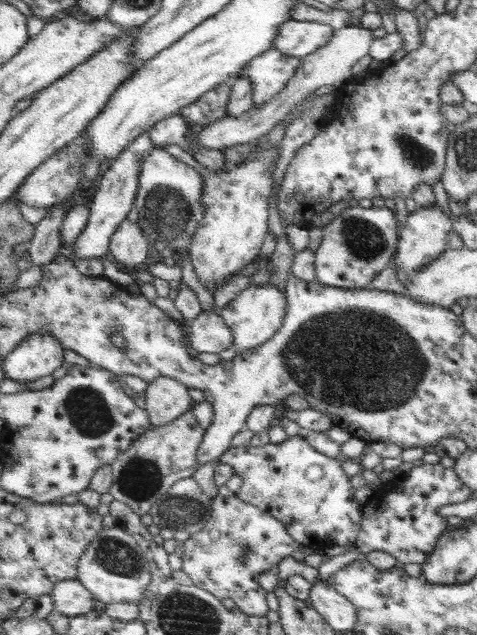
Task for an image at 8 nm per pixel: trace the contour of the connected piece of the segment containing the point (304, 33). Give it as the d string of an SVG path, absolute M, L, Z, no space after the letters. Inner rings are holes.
M288 20L278 30L273 48L288 57L303 58L320 46L326 45L334 30L332 26L323 23Z

